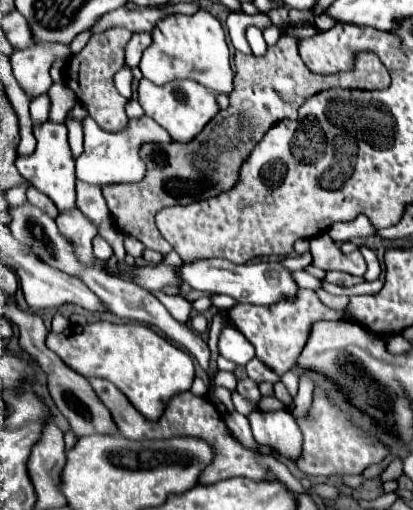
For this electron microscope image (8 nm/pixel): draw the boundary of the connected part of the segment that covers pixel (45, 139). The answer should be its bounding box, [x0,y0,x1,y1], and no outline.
[16,122,76,212]

